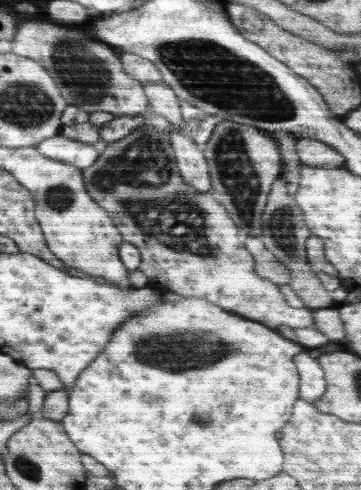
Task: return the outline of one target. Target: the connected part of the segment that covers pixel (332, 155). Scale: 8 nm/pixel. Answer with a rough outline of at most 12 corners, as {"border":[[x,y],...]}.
{"border":[[297,139],[301,164],[314,169],[344,168],[332,146]]}

